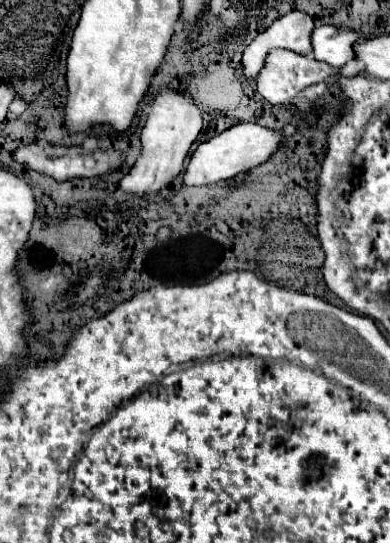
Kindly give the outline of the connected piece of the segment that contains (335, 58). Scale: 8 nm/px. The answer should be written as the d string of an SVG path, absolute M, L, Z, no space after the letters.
M320 25L312 33L312 55L328 63L330 67L342 69L348 61L354 59L352 45L360 39L366 39L362 31L348 29L348 27L334 27L334 25Z

